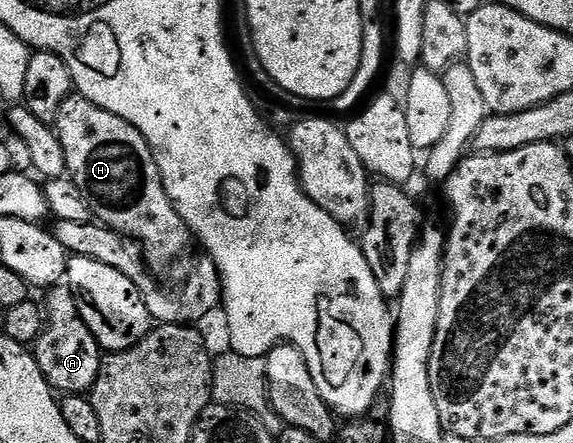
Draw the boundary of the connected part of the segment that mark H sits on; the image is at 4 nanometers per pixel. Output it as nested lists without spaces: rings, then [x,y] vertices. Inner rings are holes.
[[[81,95],[64,99],[64,107],[60,107],[56,122],[56,132],[64,147],[66,173],[76,183],[76,187],[80,187],[84,199],[90,205],[91,214],[109,229],[131,237],[142,249],[147,269],[162,275],[165,269],[172,268],[189,251],[192,234],[164,187],[160,167],[156,167],[154,150],[150,148],[144,135],[140,135],[140,131],[136,131],[136,127],[132,127],[132,123],[128,123],[120,115],[104,111],[104,107]]]

